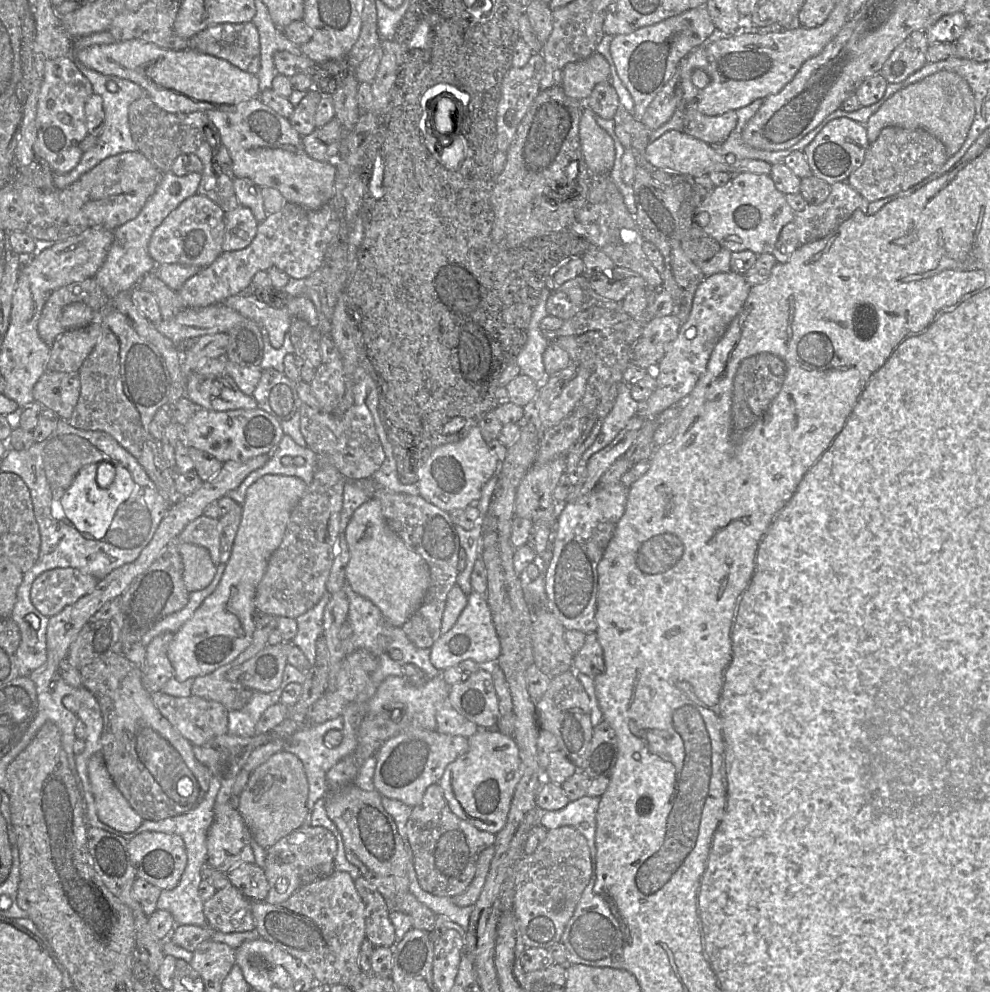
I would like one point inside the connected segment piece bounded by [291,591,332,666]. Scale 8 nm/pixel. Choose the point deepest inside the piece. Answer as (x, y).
(310, 624)

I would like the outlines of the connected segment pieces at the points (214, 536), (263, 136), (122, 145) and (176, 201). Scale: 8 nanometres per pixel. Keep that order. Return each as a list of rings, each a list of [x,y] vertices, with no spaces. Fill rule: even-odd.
[[[199,516],[180,532],[177,540],[206,548],[215,566],[220,562],[219,520]]]
[[[252,98],[236,112],[207,111],[206,116],[218,129],[221,146],[227,148],[232,159],[233,178],[247,179],[259,188],[278,190],[287,203],[317,210],[331,203],[336,181],[336,167],[332,162],[311,158],[305,151],[302,136],[291,126],[289,119],[264,105],[260,98]]]
[[[75,60],[81,73],[92,85],[93,95],[99,96],[105,111],[105,125],[102,133],[97,137],[97,144],[91,150],[83,153],[78,165],[68,173],[52,174],[52,180],[56,188],[64,189],[77,181],[83,174],[87,173],[102,161],[123,154],[134,154],[137,151],[136,144],[131,135],[129,124],[129,107],[143,96],[143,88],[138,84],[125,79],[108,79],[98,72],[87,68],[81,62]]]
[[[171,174],[163,175],[158,187],[149,197],[138,216],[114,230],[114,241],[103,264],[94,275],[96,283],[108,297],[108,301],[112,301],[120,292],[131,292],[141,279],[153,271],[155,265],[148,255],[148,245],[153,232],[173,210],[196,195],[200,181],[201,176],[190,174],[180,179],[174,178]],[[173,185],[180,187],[178,195],[170,193],[170,188]]]

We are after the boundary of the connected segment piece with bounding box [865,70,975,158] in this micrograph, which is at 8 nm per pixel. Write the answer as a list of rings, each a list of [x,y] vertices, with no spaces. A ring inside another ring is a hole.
[[[942,70],[894,93],[869,118],[865,126],[870,143],[886,127],[921,128],[944,144],[949,158],[965,141],[974,115],[974,96],[968,82],[955,72]]]

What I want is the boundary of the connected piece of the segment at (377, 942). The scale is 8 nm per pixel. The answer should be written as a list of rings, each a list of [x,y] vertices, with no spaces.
[[[362,876],[354,880],[354,885],[365,905],[366,938],[375,947],[394,947],[395,929],[389,919],[389,909],[384,897]]]

